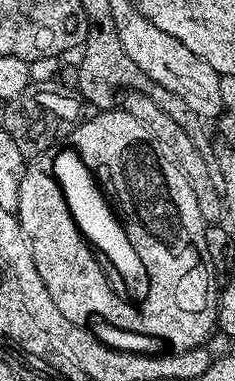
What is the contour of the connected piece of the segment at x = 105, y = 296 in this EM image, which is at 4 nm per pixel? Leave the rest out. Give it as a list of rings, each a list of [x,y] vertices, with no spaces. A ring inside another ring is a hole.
[[[112,108],[102,112],[92,113],[92,118],[88,122],[83,122],[80,126],[75,126],[67,134],[67,139],[64,142],[48,145],[47,149],[34,159],[26,167],[24,172],[24,179],[21,180],[20,194],[19,194],[19,209],[17,211],[17,217],[21,228],[25,232],[25,236],[29,240],[31,245],[31,251],[33,252],[33,264],[37,264],[37,272],[41,272],[41,280],[45,280],[45,288],[49,288],[49,296],[53,296],[53,304],[57,304],[59,311],[65,315],[65,320],[73,320],[73,324],[78,326],[86,326],[91,333],[96,334],[104,344],[113,347],[115,350],[125,350],[134,347],[135,334],[140,334],[143,338],[156,338],[159,342],[164,342],[165,345],[171,346],[172,351],[178,352],[181,350],[197,350],[204,345],[203,342],[212,333],[213,335],[217,330],[217,286],[215,290],[215,278],[213,273],[213,267],[211,265],[211,257],[207,251],[207,245],[205,244],[205,232],[207,226],[201,216],[201,208],[197,208],[197,196],[193,196],[193,188],[189,188],[189,180],[185,180],[185,176],[177,168],[177,164],[174,160],[167,155],[166,150],[162,146],[157,144],[157,140],[153,140],[153,136],[149,132],[149,128],[145,128],[145,124],[139,123],[136,118],[129,116],[129,112],[125,112],[121,108]]]

